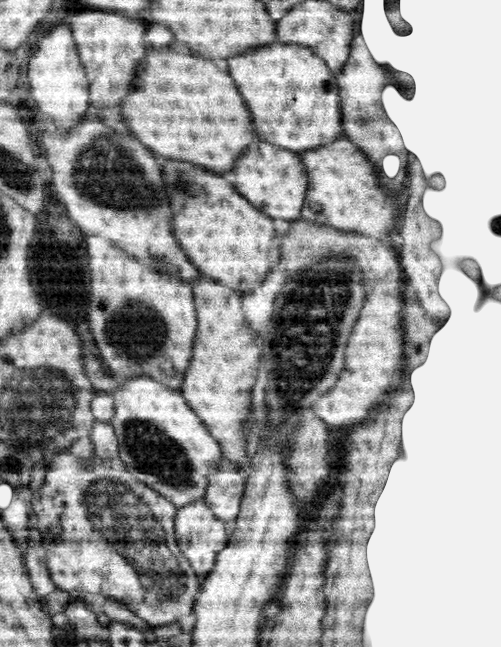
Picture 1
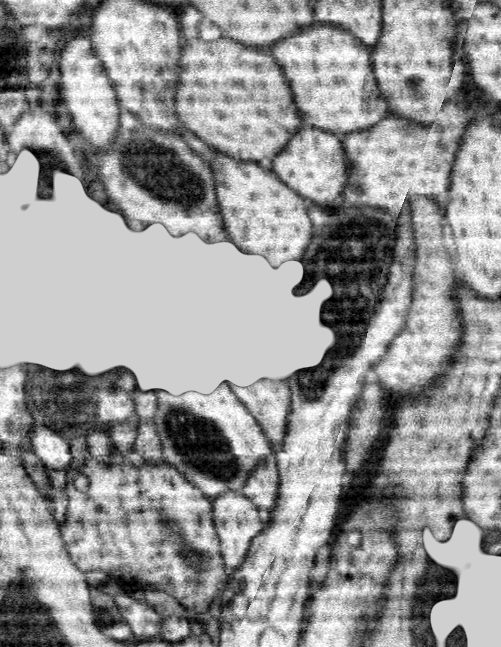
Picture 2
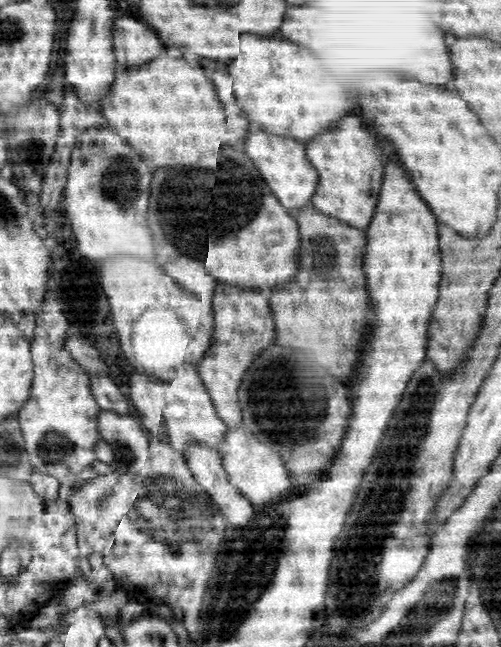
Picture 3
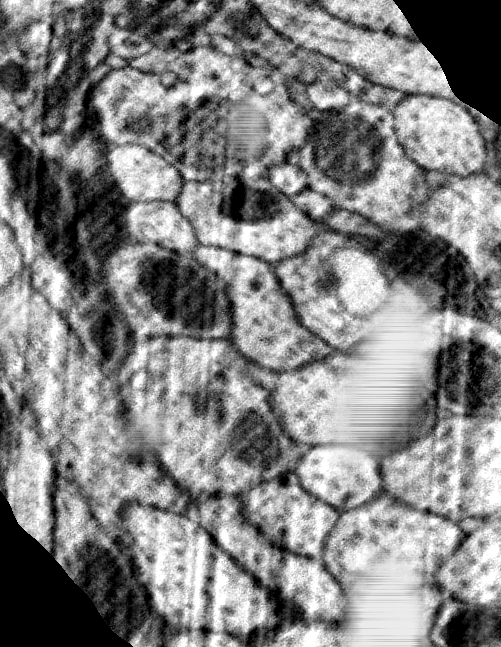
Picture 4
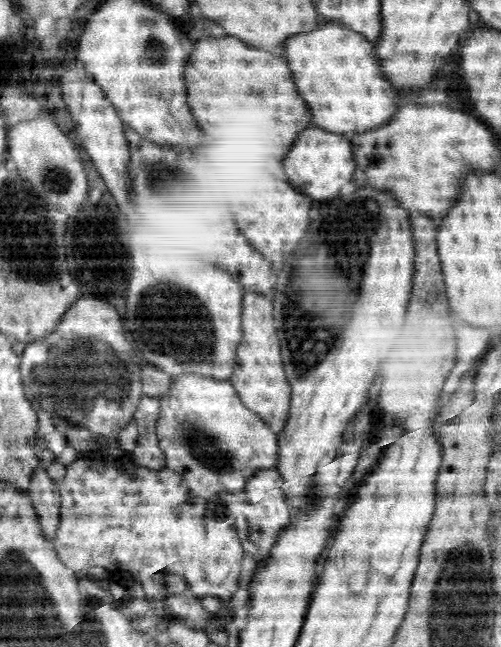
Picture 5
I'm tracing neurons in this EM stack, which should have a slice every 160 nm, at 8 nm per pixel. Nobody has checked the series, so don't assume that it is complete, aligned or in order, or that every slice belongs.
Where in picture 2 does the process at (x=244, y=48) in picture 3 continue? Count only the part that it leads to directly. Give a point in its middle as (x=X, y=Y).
(x=333, y=71)

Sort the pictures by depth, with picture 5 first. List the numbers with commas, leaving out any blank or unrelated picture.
5, 2, 1, 4, 3

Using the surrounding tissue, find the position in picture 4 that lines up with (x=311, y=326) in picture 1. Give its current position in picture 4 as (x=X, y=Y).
(x=200, y=405)

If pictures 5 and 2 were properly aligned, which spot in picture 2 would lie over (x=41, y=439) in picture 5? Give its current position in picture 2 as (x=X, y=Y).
(x=51, y=441)

